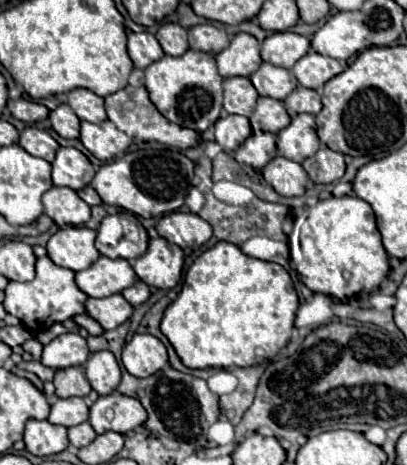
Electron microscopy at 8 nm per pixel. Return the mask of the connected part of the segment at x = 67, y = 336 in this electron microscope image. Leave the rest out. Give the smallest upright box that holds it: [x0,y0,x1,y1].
[42,333,90,369]

